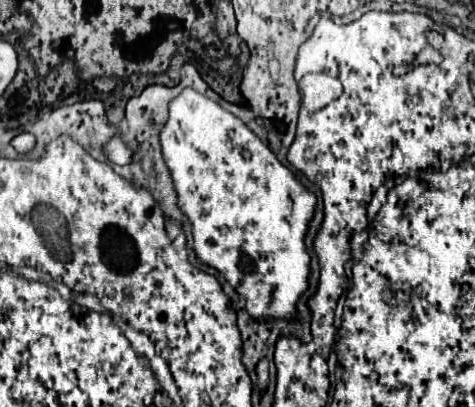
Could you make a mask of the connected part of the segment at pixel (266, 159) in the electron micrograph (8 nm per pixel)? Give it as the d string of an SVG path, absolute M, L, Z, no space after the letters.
M185 88L171 104L169 104L169 120L161 132L161 146L163 146L163 158L165 158L165 164L167 168L171 170L171 176L173 176L173 184L175 184L175 190L179 194L179 208L183 210L183 214L187 214L187 218L191 220L193 224L193 248L199 256L201 262L217 268L231 286L237 288L237 292L241 296L247 298L247 312L255 318L255 320L265 320L265 318L293 318L295 316L295 304L299 300L299 296L307 290L307 278L309 278L309 254L305 250L305 244L303 244L303 238L305 238L305 232L307 232L307 224L309 220L313 218L313 210L315 210L315 194L309 192L297 178L295 174L285 168L275 156L273 152L247 128L247 124L233 116L229 110L221 108L215 100L199 94L197 90L193 88Z

